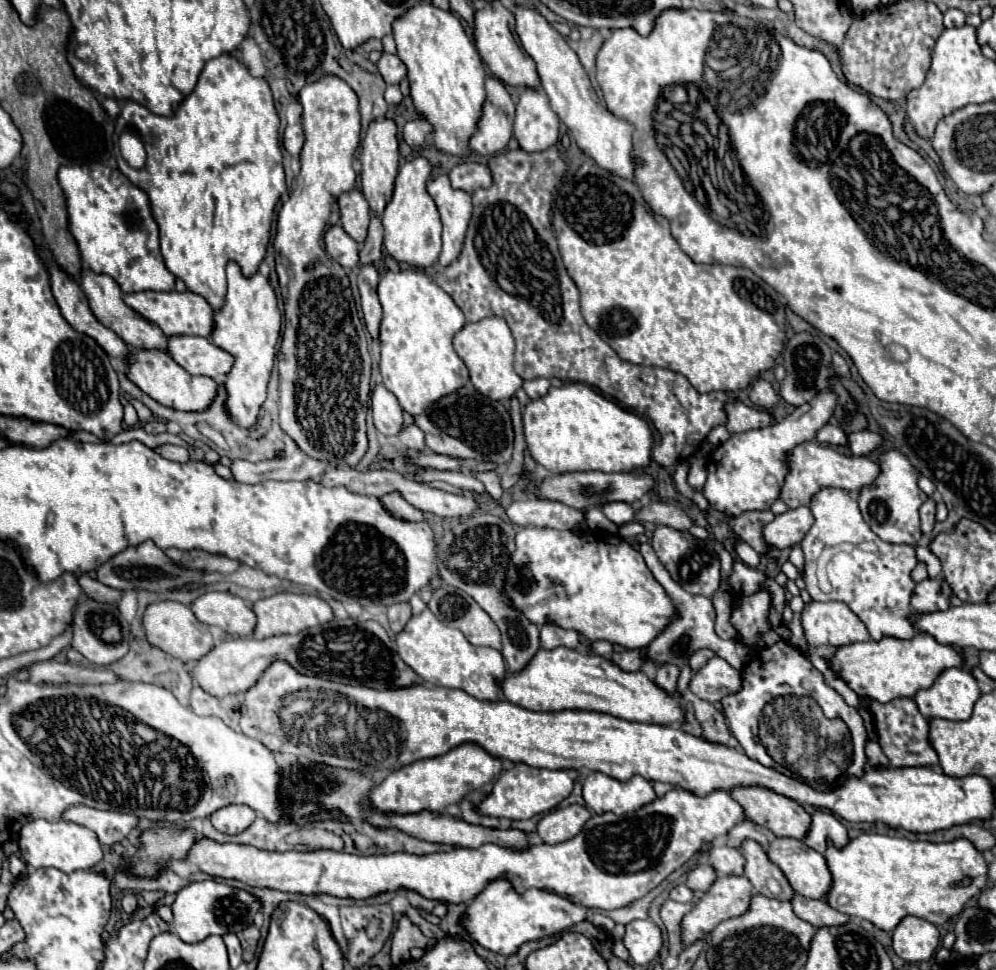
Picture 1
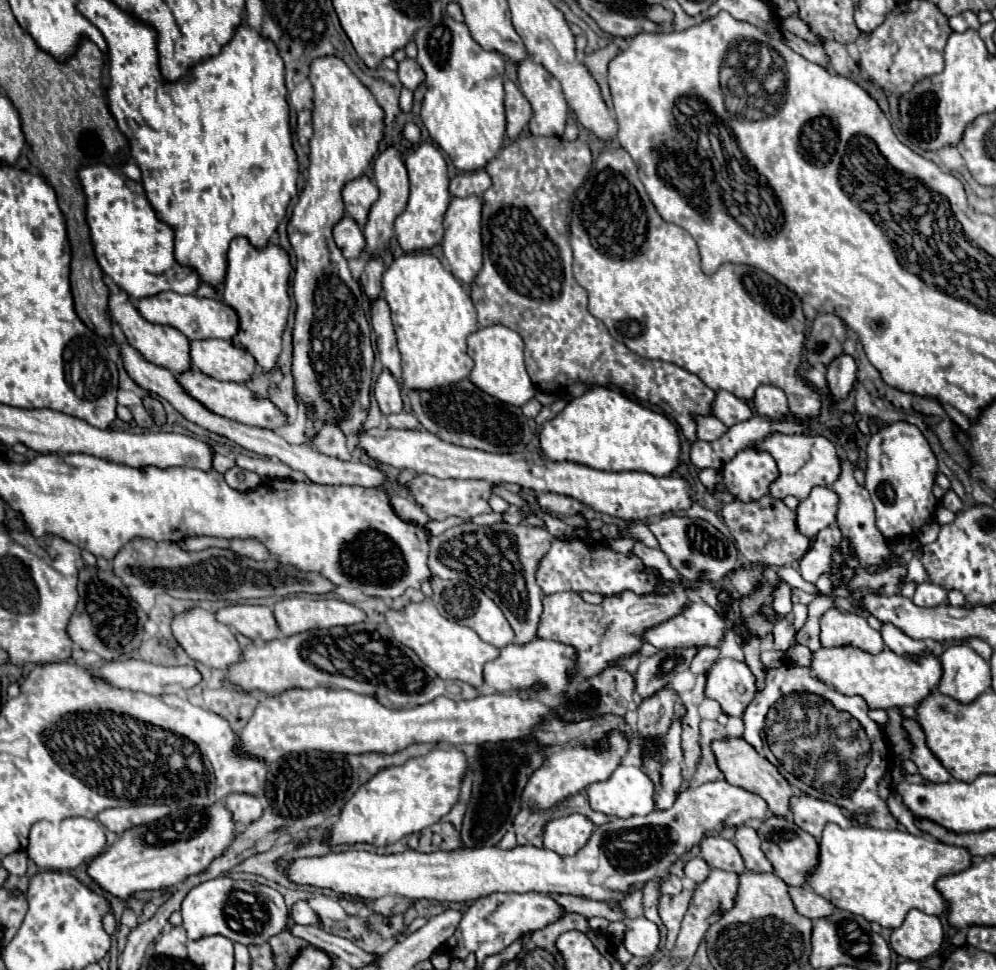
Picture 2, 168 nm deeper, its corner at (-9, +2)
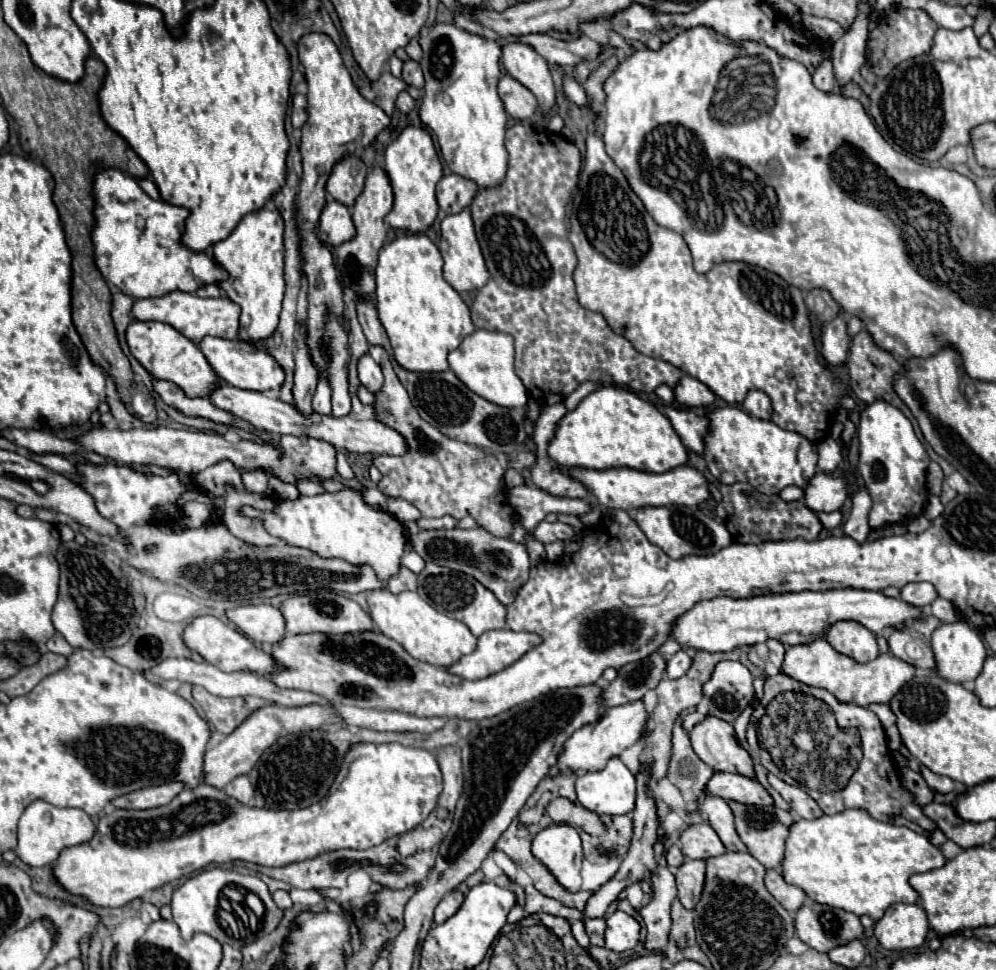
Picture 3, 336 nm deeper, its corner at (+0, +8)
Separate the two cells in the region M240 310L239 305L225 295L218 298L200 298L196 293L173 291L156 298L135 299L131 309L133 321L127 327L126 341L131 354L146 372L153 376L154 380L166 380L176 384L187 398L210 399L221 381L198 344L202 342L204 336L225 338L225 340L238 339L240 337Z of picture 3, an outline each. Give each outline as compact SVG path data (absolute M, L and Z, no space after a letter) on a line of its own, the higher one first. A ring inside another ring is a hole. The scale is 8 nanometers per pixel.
M169 292L156 298L135 299L131 312L133 319L140 322L162 322L173 326L195 344L202 342L204 336L235 340L240 337L240 310L238 304L225 295L218 298L199 297L196 293Z
M133 319L126 331L126 341L131 354L154 380L166 380L176 384L183 394L191 399L210 399L211 394L220 386L217 372L209 365L199 345L185 338L173 326L162 322L140 322Z

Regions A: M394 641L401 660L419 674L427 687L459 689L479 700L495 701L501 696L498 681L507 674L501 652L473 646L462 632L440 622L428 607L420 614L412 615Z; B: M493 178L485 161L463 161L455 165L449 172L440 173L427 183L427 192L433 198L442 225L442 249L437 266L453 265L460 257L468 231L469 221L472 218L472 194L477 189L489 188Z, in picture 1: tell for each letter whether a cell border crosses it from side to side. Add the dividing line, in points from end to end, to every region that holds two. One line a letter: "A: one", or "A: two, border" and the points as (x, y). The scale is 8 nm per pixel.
A: one
B: two, border (446, 173), (451, 186), (455, 189), (462, 189), (471, 195)

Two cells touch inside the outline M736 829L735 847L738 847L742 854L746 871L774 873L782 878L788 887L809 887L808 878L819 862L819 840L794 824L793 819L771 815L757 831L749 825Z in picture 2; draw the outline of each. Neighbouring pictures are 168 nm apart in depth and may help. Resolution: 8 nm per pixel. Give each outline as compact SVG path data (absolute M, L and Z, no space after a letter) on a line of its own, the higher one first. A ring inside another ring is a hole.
M774 815L762 823L757 834L766 858L774 866L774 874L782 878L788 887L809 887L808 878L819 862L819 840L794 824L790 817Z
M742 825L736 828L735 847L738 847L742 854L746 871L752 873L774 873L774 866L766 858L761 847L761 840L757 831L749 825Z

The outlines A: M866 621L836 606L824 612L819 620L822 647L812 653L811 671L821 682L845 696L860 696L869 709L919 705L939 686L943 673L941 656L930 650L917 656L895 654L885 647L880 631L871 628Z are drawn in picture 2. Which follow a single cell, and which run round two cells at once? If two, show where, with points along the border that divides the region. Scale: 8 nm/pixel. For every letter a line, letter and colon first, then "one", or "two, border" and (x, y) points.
A: two, border (884, 646), (877, 653), (870, 653), (849, 644), (822, 647)

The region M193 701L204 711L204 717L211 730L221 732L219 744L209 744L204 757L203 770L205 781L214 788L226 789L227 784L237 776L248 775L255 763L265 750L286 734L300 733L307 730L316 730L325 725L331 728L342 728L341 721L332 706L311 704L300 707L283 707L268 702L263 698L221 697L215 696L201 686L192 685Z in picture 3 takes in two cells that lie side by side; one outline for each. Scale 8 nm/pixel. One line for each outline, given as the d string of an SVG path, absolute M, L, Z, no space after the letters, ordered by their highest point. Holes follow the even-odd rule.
M192 685L193 701L204 711L204 717L211 730L219 736L231 734L254 711L271 702L254 696L221 697L215 696L201 686Z
M278 704L262 706L250 714L231 734L221 736L219 744L209 744L204 757L203 770L205 781L214 788L226 789L227 784L237 776L248 775L255 763L265 750L286 734L300 733L307 730L316 730L322 726L330 725L331 728L342 728L345 724L341 721L332 706L311 704L300 707L283 707Z

